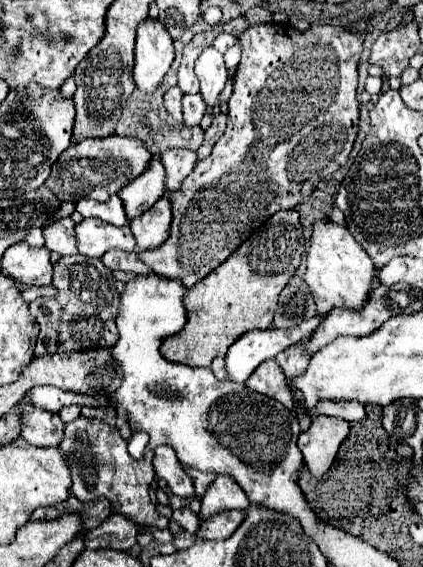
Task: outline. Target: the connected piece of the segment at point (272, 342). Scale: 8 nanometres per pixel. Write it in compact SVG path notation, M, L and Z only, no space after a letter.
M313 317L291 329L271 327L261 331L247 331L227 351L227 357L225 357L227 379L235 383L245 383L249 375L263 361L273 359L279 351L309 337L317 327L319 327L319 317Z

